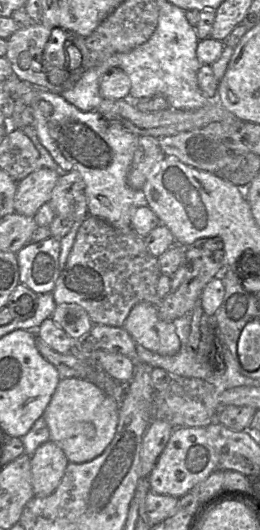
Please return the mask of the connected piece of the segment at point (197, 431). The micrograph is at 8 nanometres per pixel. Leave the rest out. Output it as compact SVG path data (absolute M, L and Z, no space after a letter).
M178 427L159 456L148 476L151 491L181 498L219 468L218 455L210 445L206 427Z

